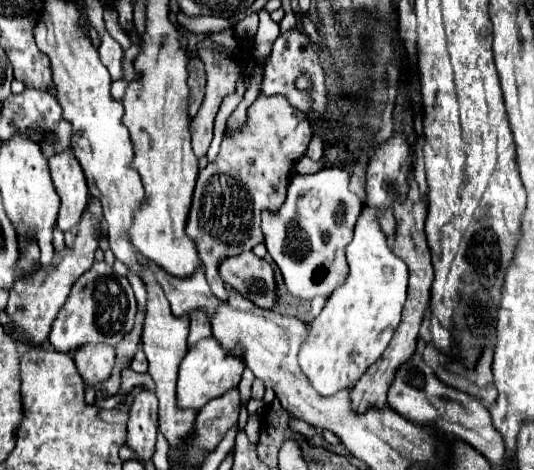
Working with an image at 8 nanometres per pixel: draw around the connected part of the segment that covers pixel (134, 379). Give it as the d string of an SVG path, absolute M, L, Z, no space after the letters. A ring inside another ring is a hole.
M124 367L124 369L122 369L122 391L124 391L122 403L126 401L126 397L130 395L130 391L132 391L136 385L148 387L148 391L152 391L152 393L155 392L155 383L148 373L140 374L130 369L130 367Z

